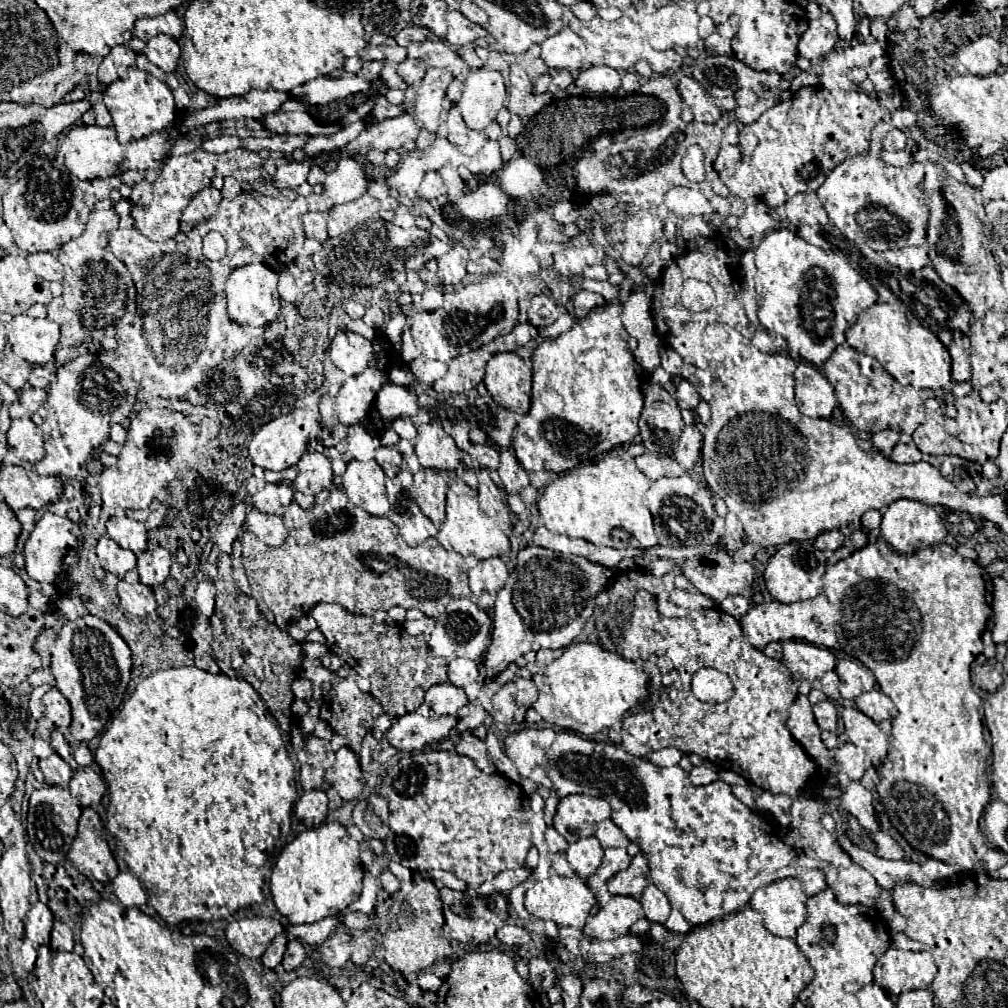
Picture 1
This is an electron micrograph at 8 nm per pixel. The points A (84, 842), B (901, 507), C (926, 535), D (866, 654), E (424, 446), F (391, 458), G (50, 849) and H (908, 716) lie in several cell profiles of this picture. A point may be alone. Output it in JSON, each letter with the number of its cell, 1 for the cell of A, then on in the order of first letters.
{"A":1,"B":2,"C":2,"D":3,"E":4,"F":5,"G":6,"H":3}

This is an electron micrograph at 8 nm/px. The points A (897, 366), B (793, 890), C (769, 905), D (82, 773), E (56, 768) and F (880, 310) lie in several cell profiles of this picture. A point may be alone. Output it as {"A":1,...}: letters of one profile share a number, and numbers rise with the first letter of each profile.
{"A":1,"B":2,"C":2,"D":3,"E":4,"F":1}

